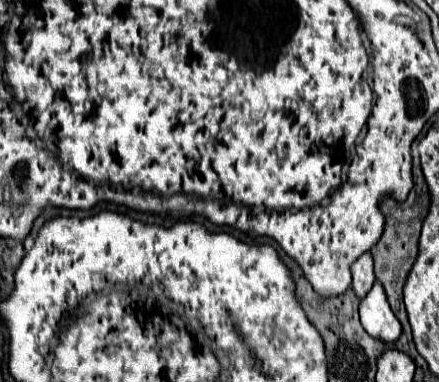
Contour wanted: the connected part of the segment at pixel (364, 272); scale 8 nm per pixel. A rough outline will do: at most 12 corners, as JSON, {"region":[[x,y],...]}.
{"region":[[363,253],[353,265],[353,291],[365,297],[375,281],[373,257]]}

